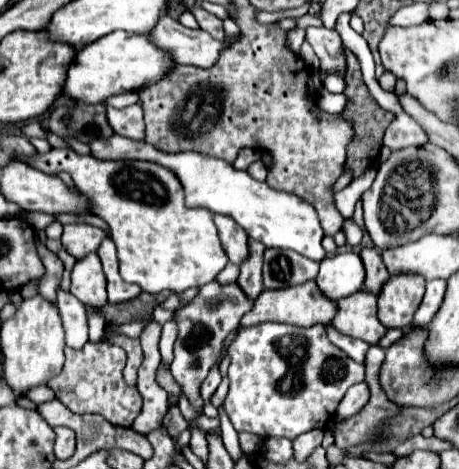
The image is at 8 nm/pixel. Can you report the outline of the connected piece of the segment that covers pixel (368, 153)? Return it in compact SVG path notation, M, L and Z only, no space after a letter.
M348 49L344 51L346 53L346 61L348 61L348 69L346 69L346 97L348 97L348 103L346 103L346 109L342 113L344 119L352 121L354 125L354 139L350 141L348 145L348 159L346 159L346 167L350 167L354 171L354 177L358 177L362 171L368 169L368 165L372 165L372 161L378 159L378 153L380 153L380 147L382 147L382 135L386 131L386 127L390 125L390 121L394 119L394 115L390 111L384 111L376 101L374 97L368 93L364 81L362 81L362 73L360 73L360 63L356 59L354 53L350 53Z

